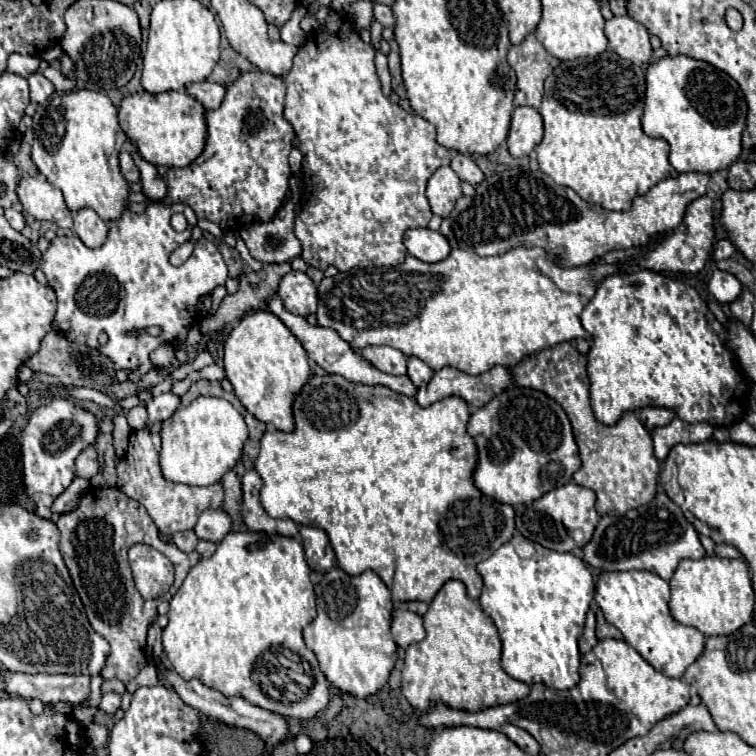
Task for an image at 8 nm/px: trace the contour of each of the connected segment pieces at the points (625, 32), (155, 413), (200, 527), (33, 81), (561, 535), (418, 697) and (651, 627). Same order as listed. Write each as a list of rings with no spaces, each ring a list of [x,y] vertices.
[[[612,17],[606,21],[604,35],[608,37],[610,47],[624,59],[636,65],[652,63],[652,45],[650,35],[644,25],[634,21],[632,17]]]
[[[162,393],[162,395],[152,397],[152,401],[146,405],[150,423],[166,421],[176,411],[178,405],[180,405],[180,397],[174,393]]]
[[[208,509],[200,515],[194,533],[200,541],[212,541],[220,543],[232,527],[232,519],[222,511],[222,509]]]
[[[40,71],[32,73],[28,77],[28,83],[30,83],[30,101],[32,103],[44,103],[54,93],[54,85]]]
[[[574,481],[548,491],[544,497],[528,503],[516,505],[516,529],[530,541],[540,543],[552,551],[574,551],[582,549],[590,539],[600,521],[600,515],[594,509],[596,495],[592,489],[576,485]]]
[[[446,581],[424,615],[426,637],[406,649],[402,693],[414,709],[428,711],[436,703],[452,709],[482,711],[528,697],[530,687],[512,679],[500,665],[500,637],[494,621],[466,595],[462,581]]]
[[[602,571],[596,583],[594,599],[600,605],[606,621],[620,629],[624,641],[628,641],[656,671],[662,671],[668,677],[682,677],[684,669],[704,651],[704,635],[694,627],[678,623],[670,615],[670,587],[652,571]]]

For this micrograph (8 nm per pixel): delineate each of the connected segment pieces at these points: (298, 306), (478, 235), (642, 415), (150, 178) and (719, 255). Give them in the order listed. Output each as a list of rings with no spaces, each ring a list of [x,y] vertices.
[[[290,271],[280,279],[278,291],[276,291],[284,303],[284,307],[300,317],[314,315],[316,313],[316,285],[306,273],[300,271]]]
[[[516,167],[516,169],[506,169],[500,175],[486,177],[480,185],[476,185],[476,199],[462,195],[460,201],[456,201],[452,213],[442,219],[440,233],[446,237],[452,249],[468,249],[480,257],[502,255],[514,247],[542,247],[546,249],[546,253],[558,259],[560,267],[582,267],[594,261],[596,257],[602,257],[608,251],[640,247],[646,245],[658,233],[668,233],[668,229],[674,229],[676,225],[682,223],[686,205],[706,193],[706,185],[708,185],[708,175],[682,173],[676,179],[660,181],[644,195],[636,195],[628,211],[606,211],[600,205],[590,205],[582,201],[572,189],[556,185],[542,171],[526,171]]]
[[[644,407],[644,409],[638,411],[638,419],[640,419],[648,429],[668,425],[674,417],[676,417],[676,411],[664,409],[664,407]]]
[[[132,149],[132,159],[136,161],[136,167],[140,169],[140,183],[142,183],[142,193],[154,201],[154,203],[160,203],[164,201],[168,189],[166,189],[166,183],[162,181],[162,177],[158,175],[156,167],[150,165],[148,161],[144,161],[136,149]]]
[[[724,239],[724,241],[720,241],[718,245],[716,245],[716,249],[714,249],[714,259],[716,261],[720,261],[720,259],[728,259],[728,257],[732,257],[732,253],[734,253],[734,245],[728,241],[728,239]]]

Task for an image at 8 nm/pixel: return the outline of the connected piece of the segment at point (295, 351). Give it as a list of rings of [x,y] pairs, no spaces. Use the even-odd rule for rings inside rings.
[[[252,309],[242,315],[224,343],[224,373],[242,405],[260,421],[280,431],[294,431],[292,401],[310,377],[308,355],[292,331],[270,311]]]

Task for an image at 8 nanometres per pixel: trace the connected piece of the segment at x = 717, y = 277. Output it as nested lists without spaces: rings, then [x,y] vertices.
[[[714,271],[708,289],[720,303],[732,303],[742,293],[742,283],[728,271]]]

